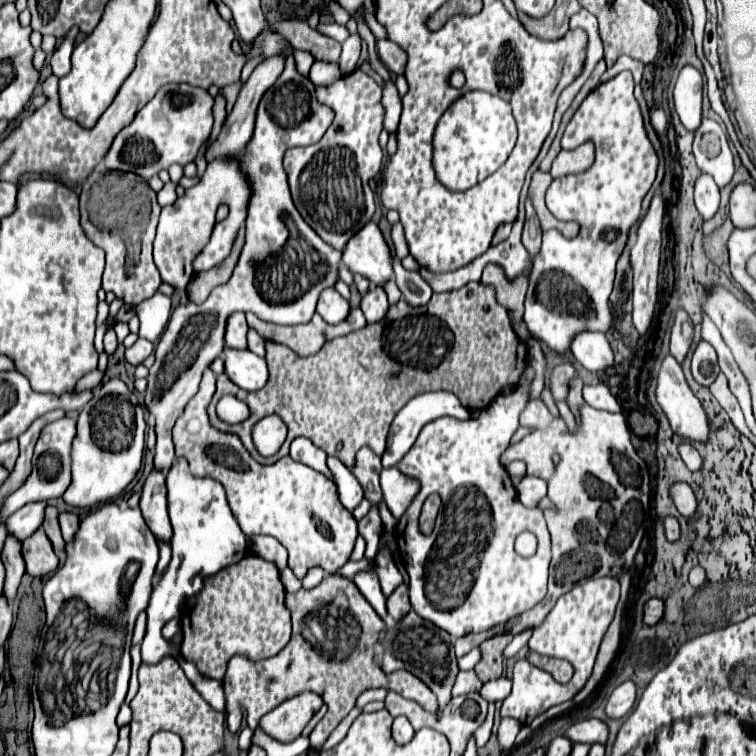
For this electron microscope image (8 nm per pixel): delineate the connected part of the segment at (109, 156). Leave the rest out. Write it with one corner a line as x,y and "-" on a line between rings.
164,85
150,99
144,109
136,113
132,123
128,123
112,141
110,151
104,155
104,165
108,169
134,173
142,179
158,175
170,165
186,165
194,161
202,141
212,129
212,103
214,99
208,91
192,85

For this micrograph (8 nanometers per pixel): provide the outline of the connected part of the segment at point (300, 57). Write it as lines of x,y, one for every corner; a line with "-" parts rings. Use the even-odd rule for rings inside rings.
294,51
294,59
296,59
296,69
298,69
302,75
308,77
310,67
312,67
312,63
314,63
314,57
312,57
310,53
306,53
306,51

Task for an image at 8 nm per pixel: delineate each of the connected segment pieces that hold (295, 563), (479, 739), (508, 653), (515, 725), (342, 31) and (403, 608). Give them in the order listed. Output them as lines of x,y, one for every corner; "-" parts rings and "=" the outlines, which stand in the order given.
206,369
200,381
198,393
190,399
184,413
174,425
174,447
176,455
186,455
190,463
190,471
196,477
210,477
224,485
228,503
238,517
238,523
246,535
272,535
276,537
288,551
288,567
294,571
298,579
306,575
306,571
314,565
324,567
328,573
336,573
352,555
356,537
358,537
358,523
352,517
352,513
344,507
340,507
340,499
336,495
336,485
322,473
314,471
308,465
296,463
290,457
282,457
276,461
276,465
260,465
252,459
252,455
246,451
242,441
234,435
214,431
208,423
206,407
216,391
216,375
=
489,703
488,713
486,719
484,719
484,723
476,729
476,743
478,743
478,747
484,747
486,743
488,743
488,739
492,734
492,727
494,723
494,714
495,714
495,704
=
526,631
526,633
520,633
520,635
516,635
514,639
512,639
512,643
506,647
506,651
504,651
504,659
508,659
508,657
514,657
524,645
526,645
526,641
530,639
530,635
532,635
532,631
=
504,717
500,727
498,727
498,743
502,749
512,749
514,747
514,739
520,733
520,721
512,719
512,717
=
336,22
328,24
319,23
317,30
323,35
335,39
339,43
343,43
350,36
346,26
339,25
=
400,585
398,589
392,591
390,597
386,597
386,609
388,613
398,619
400,615
406,615
410,611
410,599
408,599
408,589

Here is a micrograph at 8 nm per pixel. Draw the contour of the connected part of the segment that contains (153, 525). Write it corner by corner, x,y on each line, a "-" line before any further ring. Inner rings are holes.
154,467
144,481
140,509
142,509
142,515
144,515
150,531
156,535
156,539
162,539
168,543
172,537
172,527
170,527
170,519
168,519
166,493
168,493
166,475
164,475
164,471

